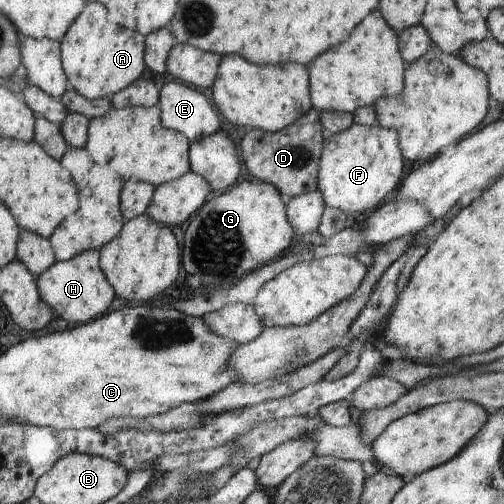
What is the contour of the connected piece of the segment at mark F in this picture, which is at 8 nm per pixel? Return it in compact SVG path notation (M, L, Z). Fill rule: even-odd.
M355 123L340 134L327 134L319 170L319 192L326 206L338 208L354 219L359 219L360 217L354 217L354 212L374 211L382 200L392 200L404 182L404 156L402 148L398 146L398 134L398 131L387 127L362 126Z

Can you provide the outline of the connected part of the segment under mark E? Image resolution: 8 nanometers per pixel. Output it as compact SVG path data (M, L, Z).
M168 82L160 90L163 126L179 131L191 143L212 136L220 128L220 116L210 100L187 84Z

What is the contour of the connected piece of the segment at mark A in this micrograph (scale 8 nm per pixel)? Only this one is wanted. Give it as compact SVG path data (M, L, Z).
M88 4L88 10L80 14L76 26L68 30L62 41L63 70L71 89L89 100L110 98L140 80L144 66L146 44L144 36L132 30L124 30L106 20L106 8L102 4Z

